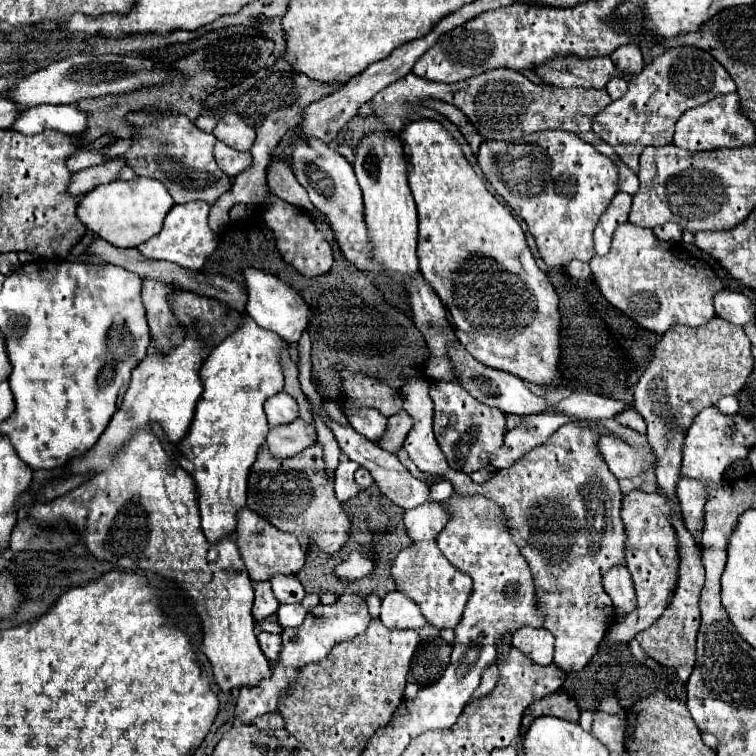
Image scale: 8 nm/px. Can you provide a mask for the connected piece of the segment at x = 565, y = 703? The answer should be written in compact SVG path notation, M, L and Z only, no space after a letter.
M555 692L547 698L533 702L525 710L525 716L523 716L523 722L521 722L521 736L525 736L525 732L529 730L529 724L539 716L549 714L549 716L557 716L557 718L563 718L563 720L569 720L569 722L577 722L579 720L577 712L579 712L579 708L577 708L573 698L569 698L565 692Z

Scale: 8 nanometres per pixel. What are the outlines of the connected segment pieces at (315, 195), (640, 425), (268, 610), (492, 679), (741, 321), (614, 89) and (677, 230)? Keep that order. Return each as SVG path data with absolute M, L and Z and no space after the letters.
M289 128L283 136L283 144L291 144L291 170L297 178L297 182L307 190L311 202L325 212L325 216L331 222L331 230L335 232L335 238L341 246L343 256L353 262L363 272L375 272L377 268L367 260L367 254L371 250L371 242L367 238L367 228L363 222L363 198L357 184L357 178L353 174L353 166L335 152L329 144L319 142L317 138L303 136L297 128Z
M635 408L623 410L615 420L617 420L619 424L623 424L623 426L629 426L629 428L637 430L639 434L645 434L645 420L639 416L639 412L637 412Z
M255 582L255 606L253 606L253 618L257 622L265 620L267 616L275 614L279 608L279 602L271 590L269 582Z
M493 664L489 670L485 670L485 674L483 674L483 678L481 678L481 684L479 684L477 690L471 694L471 702L475 702L475 700L481 698L481 696L487 696L487 694L495 688L497 680L499 680L499 676L497 676L497 666Z
M731 290L719 292L715 296L715 312L717 316L739 326L745 326L755 320L755 308L751 300L741 292L731 292Z
M613 78L605 88L607 88L609 96L611 96L613 100L617 100L617 98L621 98L621 96L625 94L625 90L627 90L627 82L625 82L623 78Z
M661 224L661 226L655 226L653 228L655 236L661 238L661 240L671 240L671 242L679 242L681 240L681 226L679 224Z

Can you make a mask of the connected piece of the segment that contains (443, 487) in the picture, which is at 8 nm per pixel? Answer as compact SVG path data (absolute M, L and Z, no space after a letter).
M445 480L434 483L431 486L429 501L441 502L449 498L453 492L453 487L449 481Z

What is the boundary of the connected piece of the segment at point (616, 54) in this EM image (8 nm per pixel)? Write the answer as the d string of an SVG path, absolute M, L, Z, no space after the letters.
M625 44L625 46L619 46L617 50L613 50L609 54L609 58L625 72L629 74L637 74L641 72L643 68L643 56L641 56L641 48L639 44Z

